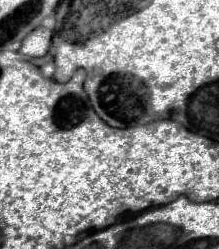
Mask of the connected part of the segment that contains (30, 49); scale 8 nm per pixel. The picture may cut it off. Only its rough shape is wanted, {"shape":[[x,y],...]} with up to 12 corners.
{"shape":[[33,29],[19,49],[25,57],[43,57],[51,43],[49,29]]}

